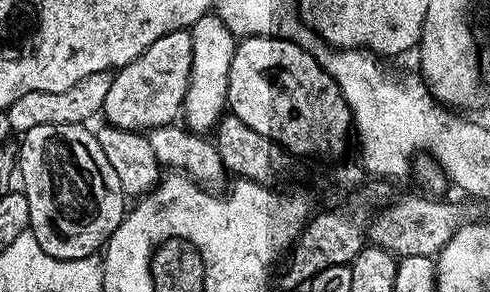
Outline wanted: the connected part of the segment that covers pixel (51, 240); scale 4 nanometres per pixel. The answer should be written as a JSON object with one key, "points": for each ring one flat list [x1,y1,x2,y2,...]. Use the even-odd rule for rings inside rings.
{"points":[[66,124,65,126,33,126,33,130,22,133,20,144,17,144,17,176,23,179,21,191,29,198,29,222,31,223,29,231,37,238,41,250,45,254,53,254,53,258,62,260,72,260,73,258,85,258,86,256,96,255,106,245,107,240,117,230,117,226,123,220,125,215,125,197,121,190,121,181,117,179,117,173,113,166,109,166,109,158,105,158,105,153,101,150,101,142,97,142,95,132,90,127,81,124]]}

